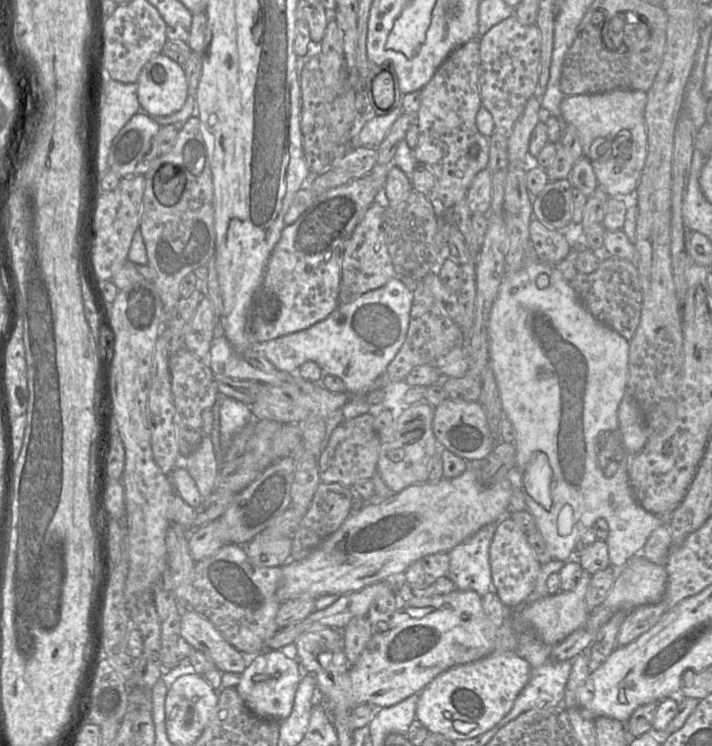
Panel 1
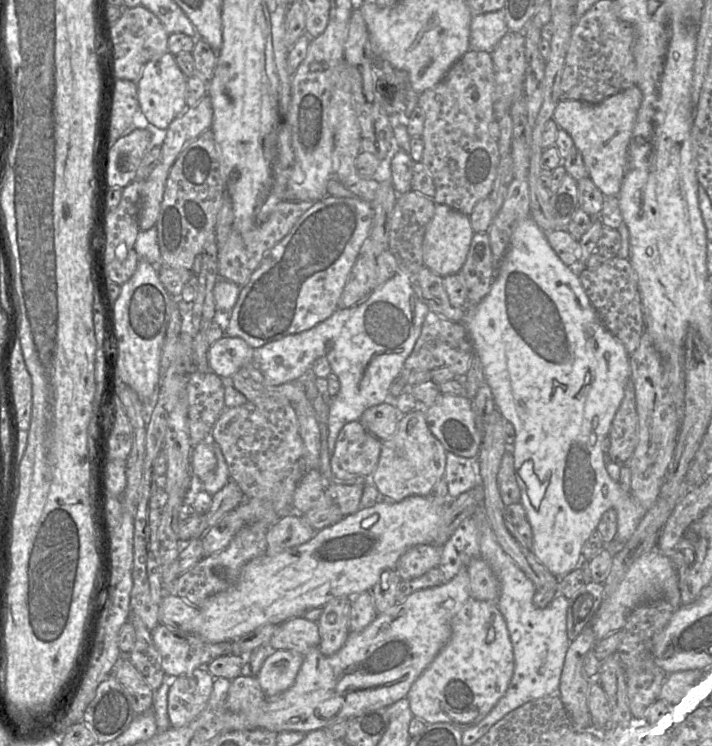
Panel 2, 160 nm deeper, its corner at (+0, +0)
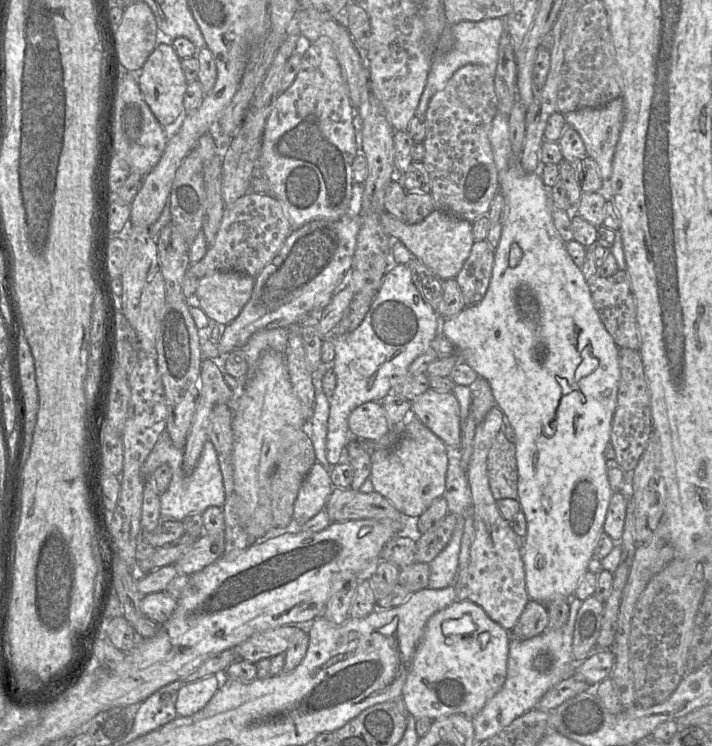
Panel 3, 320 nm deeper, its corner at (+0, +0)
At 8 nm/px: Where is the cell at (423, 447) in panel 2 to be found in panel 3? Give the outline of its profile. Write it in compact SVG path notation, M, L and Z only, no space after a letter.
M410 416L402 423L402 436L392 448L373 449L371 474L374 490L391 502L406 517L419 517L431 503L442 497L446 486L448 453L445 443L418 418Z

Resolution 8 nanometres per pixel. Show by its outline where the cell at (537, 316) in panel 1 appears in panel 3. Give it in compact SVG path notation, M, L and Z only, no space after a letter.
M496 113L492 120L489 140L493 150L494 162L498 173L499 191L505 200L504 223L499 243L494 251L492 274L486 294L480 302L464 307L457 315L443 319L442 333L455 347L460 361L468 364L479 377L486 379L491 387L495 406L505 414L516 434L516 462L518 469L518 501L527 522L527 533L522 539L522 560L525 570L525 585L531 600L547 604L554 599L574 596L577 585L588 571L588 564L598 537L603 531L607 509L613 491L607 476L604 450L610 441L612 420L617 405L620 380L619 347L605 329L594 308L587 281L581 269L575 265L568 254L565 242L558 234L551 214L552 200L550 189L545 186L539 172L528 173L521 166L520 158L513 152L509 138L508 116Z

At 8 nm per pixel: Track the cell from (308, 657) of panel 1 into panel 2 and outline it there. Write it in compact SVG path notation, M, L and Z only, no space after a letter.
M295 617L278 625L277 631L271 637L268 645L274 650L295 651L305 656L307 652L320 644L319 627L316 622L306 620L304 617Z

